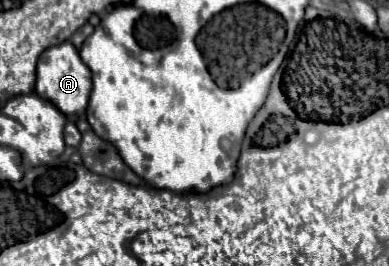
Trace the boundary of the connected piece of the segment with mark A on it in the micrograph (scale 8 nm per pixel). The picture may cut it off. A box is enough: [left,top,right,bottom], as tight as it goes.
[35,41,91,117]

